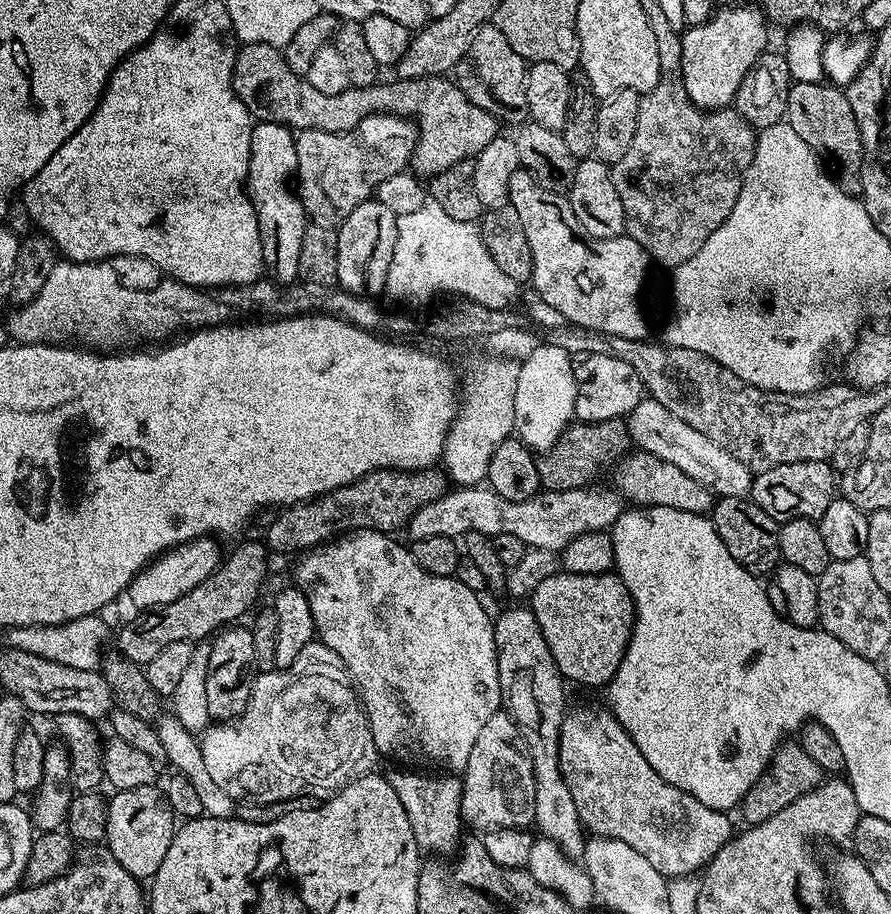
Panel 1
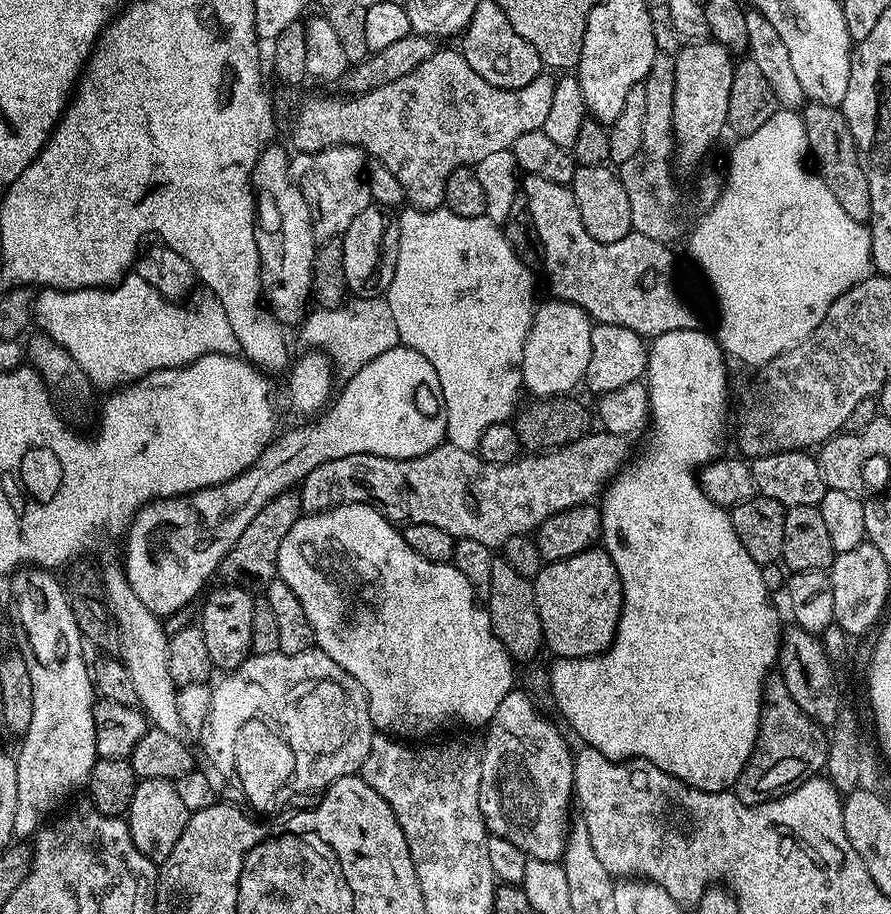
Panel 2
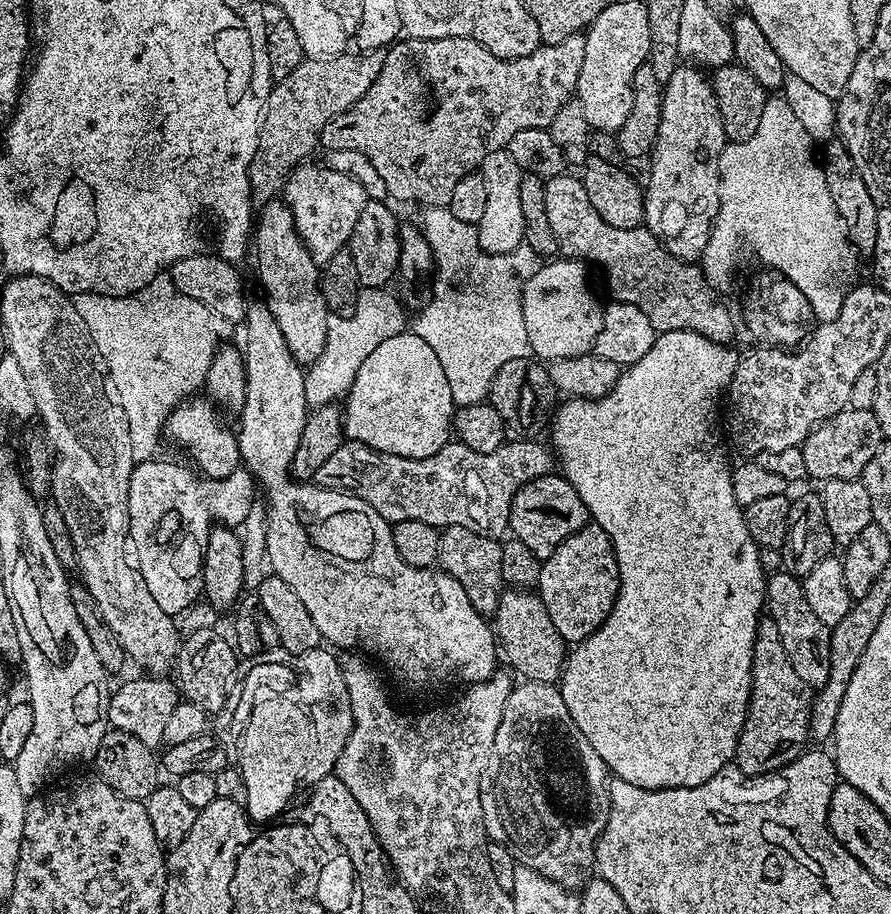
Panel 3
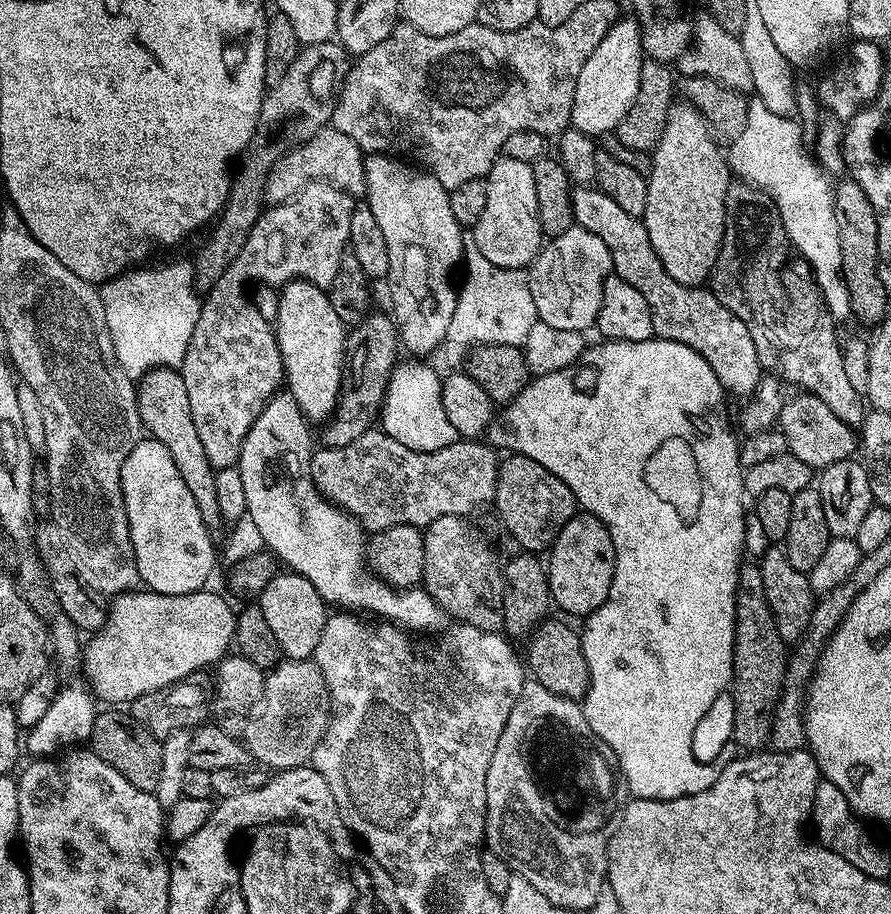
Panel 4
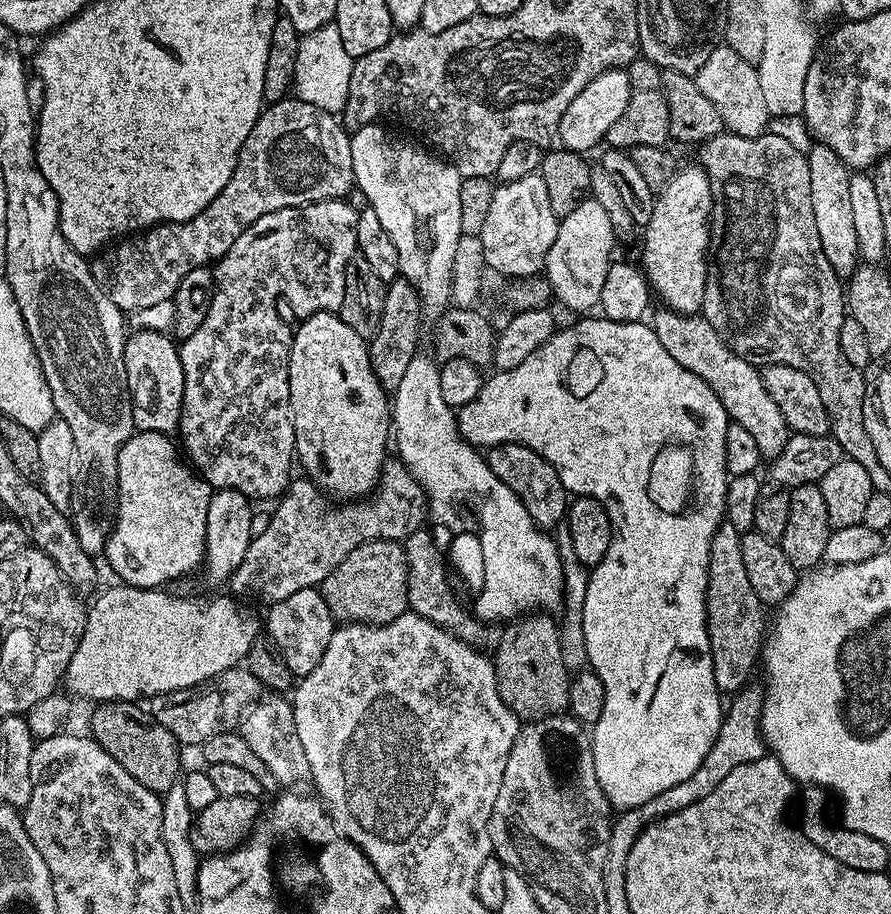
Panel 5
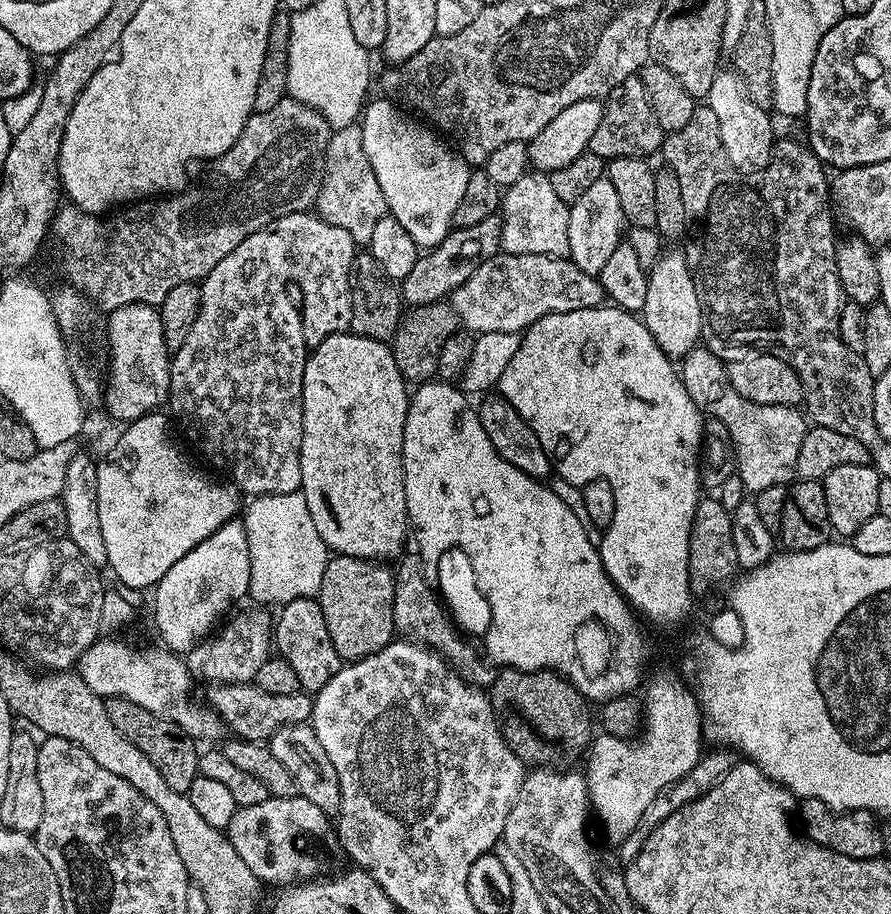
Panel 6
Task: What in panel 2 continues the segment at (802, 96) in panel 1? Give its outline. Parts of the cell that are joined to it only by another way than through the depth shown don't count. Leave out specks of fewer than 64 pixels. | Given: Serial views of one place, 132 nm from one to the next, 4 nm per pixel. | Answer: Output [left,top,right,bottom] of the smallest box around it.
[802,102,871,222]

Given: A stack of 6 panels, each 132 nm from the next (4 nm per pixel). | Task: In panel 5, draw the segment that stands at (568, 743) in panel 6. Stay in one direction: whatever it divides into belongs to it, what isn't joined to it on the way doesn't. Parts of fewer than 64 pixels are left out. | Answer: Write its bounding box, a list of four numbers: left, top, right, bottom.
[494,614,570,722]

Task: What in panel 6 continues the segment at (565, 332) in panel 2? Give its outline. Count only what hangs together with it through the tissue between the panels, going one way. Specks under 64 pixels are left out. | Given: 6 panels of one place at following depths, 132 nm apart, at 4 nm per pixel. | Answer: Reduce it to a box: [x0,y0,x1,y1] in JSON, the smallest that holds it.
[568,178,626,277]

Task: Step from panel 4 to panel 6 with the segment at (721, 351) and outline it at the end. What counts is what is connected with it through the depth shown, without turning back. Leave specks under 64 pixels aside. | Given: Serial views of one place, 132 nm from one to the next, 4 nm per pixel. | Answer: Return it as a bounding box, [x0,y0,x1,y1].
[679,346,810,493]

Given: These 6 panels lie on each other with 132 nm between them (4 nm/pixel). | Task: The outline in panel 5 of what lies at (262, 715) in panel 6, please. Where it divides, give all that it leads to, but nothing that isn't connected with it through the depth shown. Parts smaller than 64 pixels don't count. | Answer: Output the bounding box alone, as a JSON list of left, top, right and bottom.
[150,666,262,746]

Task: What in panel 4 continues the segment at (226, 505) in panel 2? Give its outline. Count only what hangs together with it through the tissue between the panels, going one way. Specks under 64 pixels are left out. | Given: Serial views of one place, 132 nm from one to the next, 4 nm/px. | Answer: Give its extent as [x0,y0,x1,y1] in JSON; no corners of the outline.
[122,362,458,595]

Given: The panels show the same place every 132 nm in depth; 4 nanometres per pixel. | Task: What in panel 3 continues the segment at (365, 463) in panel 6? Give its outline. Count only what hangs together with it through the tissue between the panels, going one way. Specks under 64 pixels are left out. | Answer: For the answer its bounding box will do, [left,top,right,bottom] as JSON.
[254,199,330,366]

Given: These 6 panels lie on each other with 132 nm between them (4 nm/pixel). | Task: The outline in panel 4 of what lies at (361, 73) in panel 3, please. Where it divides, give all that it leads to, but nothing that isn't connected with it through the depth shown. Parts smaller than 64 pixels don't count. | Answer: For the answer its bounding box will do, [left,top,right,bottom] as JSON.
[194,42,349,289]

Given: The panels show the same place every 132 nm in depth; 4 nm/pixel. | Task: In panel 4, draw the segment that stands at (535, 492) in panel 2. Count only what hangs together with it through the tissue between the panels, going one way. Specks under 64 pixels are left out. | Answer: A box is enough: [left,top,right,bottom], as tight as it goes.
[310,430,498,533]

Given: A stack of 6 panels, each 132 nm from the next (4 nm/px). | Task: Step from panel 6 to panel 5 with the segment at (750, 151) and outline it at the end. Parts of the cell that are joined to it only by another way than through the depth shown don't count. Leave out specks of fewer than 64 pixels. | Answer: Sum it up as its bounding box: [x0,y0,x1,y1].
[694,46,770,140]

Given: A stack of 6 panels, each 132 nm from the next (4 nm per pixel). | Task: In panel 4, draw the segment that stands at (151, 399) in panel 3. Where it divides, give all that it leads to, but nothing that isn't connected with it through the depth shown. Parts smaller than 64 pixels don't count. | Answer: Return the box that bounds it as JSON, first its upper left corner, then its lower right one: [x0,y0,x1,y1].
[98,260,201,378]

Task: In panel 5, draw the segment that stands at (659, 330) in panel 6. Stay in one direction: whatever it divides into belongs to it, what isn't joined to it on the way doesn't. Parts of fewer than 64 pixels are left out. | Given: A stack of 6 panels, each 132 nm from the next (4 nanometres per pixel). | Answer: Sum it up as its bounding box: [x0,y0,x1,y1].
[642,162,712,316]

